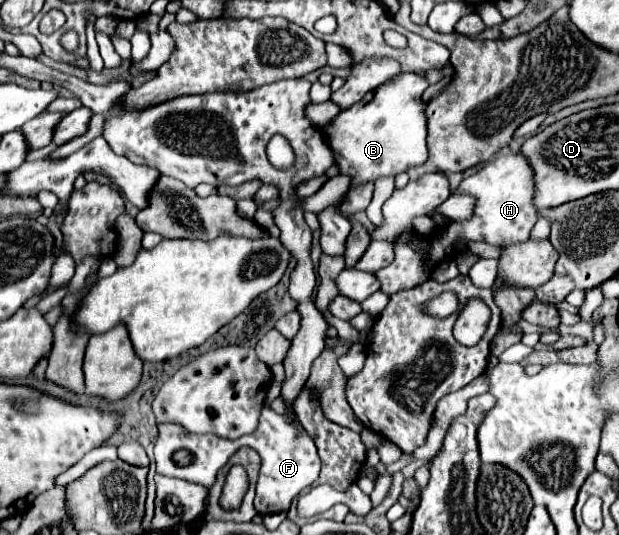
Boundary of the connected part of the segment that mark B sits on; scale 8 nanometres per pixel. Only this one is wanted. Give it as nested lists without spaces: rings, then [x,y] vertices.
[[[398,74],[390,78],[388,82],[380,84],[372,92],[368,92],[360,104],[354,104],[346,110],[340,110],[340,114],[334,116],[322,130],[326,136],[326,142],[334,154],[334,164],[338,166],[342,176],[350,176],[350,188],[376,182],[382,176],[396,176],[400,172],[406,172],[408,168],[420,166],[428,158],[426,150],[426,102],[422,102],[422,92],[426,90],[426,78],[418,74]]]

